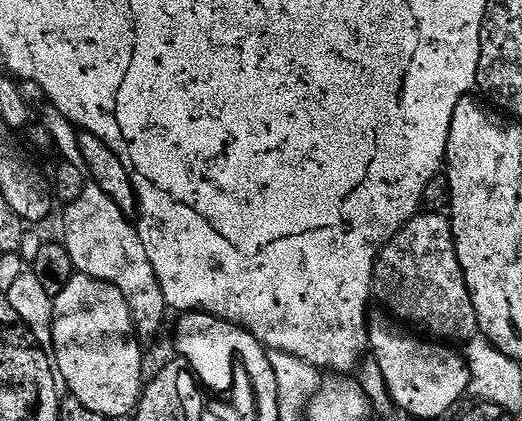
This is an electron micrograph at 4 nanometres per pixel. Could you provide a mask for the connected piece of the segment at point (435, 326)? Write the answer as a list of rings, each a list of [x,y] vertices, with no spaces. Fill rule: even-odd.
[[[416,214],[395,237],[383,245],[375,261],[374,283],[377,285],[378,291],[379,288],[383,291],[384,302],[392,308],[390,311],[400,321],[408,320],[409,323],[416,324],[416,326],[411,326],[414,326],[416,329],[424,328],[424,330],[419,330],[422,330],[424,333],[432,332],[432,334],[427,334],[443,342],[455,342],[451,340],[470,341],[477,332],[475,307],[471,301],[471,295],[467,289],[467,283],[457,258],[455,239],[451,233],[451,221],[446,215],[423,215]]]

